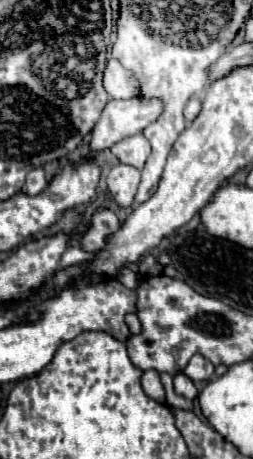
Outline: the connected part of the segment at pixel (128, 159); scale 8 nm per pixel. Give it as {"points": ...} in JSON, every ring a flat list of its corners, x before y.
{"points":[[136,134,136,136,130,136,130,138,114,144,110,150,122,164,142,170,152,152,152,146,142,134]]}

